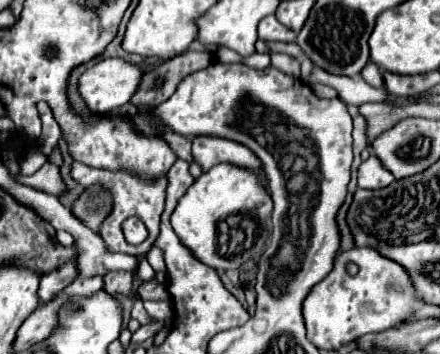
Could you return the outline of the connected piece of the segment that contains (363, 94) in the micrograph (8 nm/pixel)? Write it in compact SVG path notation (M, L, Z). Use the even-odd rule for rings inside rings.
M320 68L312 70L310 76L310 84L328 84L332 88L338 90L338 98L344 104L352 104L352 106L362 106L366 102L388 102L390 94L384 88L372 88L370 84L366 84L360 76L356 78L344 78L344 76L332 76Z

